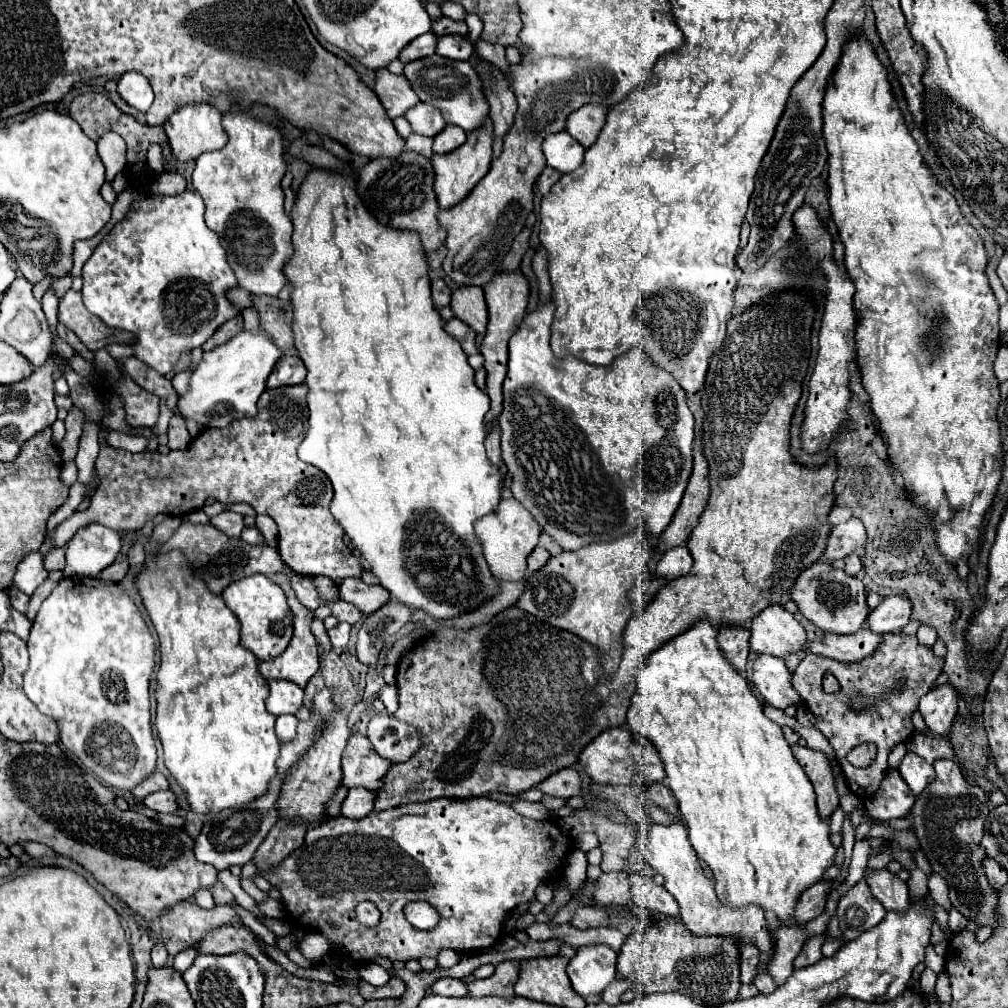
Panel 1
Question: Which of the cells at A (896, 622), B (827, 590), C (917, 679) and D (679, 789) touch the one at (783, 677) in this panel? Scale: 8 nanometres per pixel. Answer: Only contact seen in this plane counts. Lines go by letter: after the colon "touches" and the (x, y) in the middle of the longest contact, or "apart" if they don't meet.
A: apart
B: apart
C: touches (795, 690)
D: touches (755, 691)

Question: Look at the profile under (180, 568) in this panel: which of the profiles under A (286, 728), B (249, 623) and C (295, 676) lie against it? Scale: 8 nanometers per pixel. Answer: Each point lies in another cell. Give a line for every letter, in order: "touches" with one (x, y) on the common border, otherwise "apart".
A: touches (275, 730)
B: touches (239, 628)
C: touches (261, 673)

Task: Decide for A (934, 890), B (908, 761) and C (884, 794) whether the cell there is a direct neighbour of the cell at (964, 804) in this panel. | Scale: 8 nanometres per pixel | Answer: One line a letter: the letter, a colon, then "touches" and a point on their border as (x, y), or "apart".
A: touches (946, 884)
B: touches (929, 783)
C: touches (913, 806)

